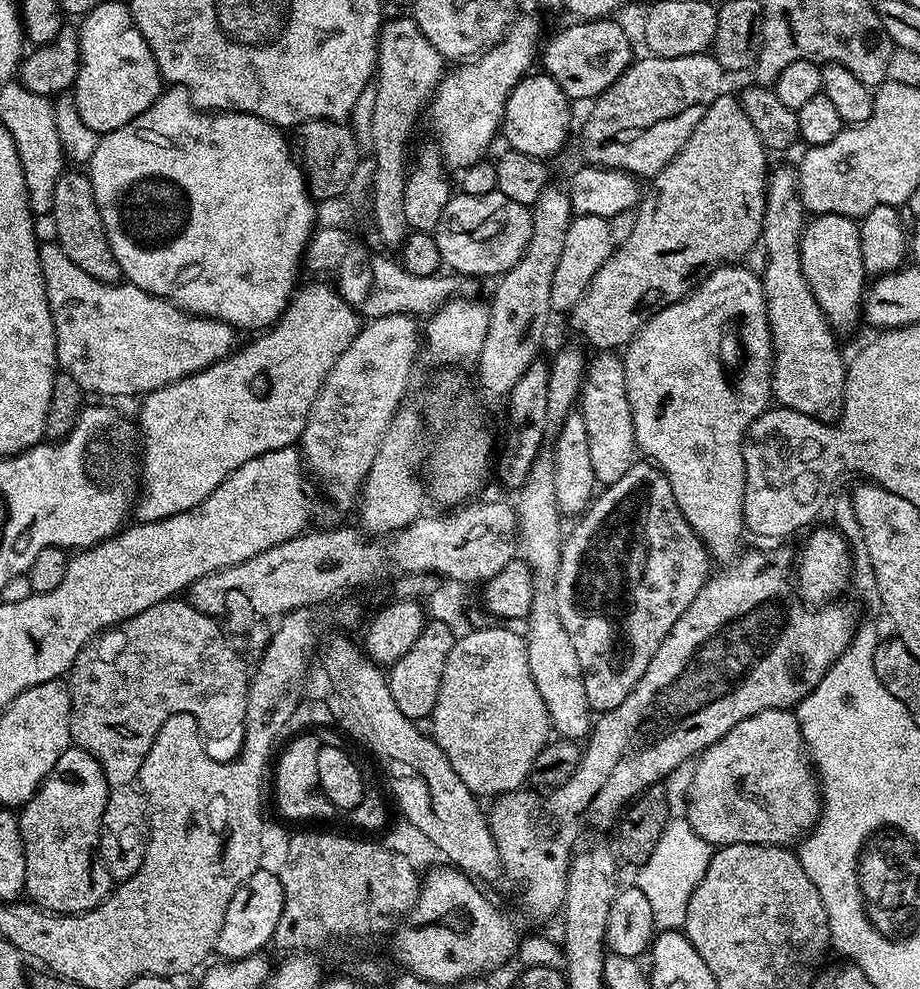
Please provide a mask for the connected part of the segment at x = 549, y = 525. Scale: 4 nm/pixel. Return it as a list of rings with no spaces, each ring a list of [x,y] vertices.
[[[537,455],[530,474],[518,490],[517,496],[520,497],[514,500],[514,507],[518,525],[518,552],[528,565],[528,569],[532,571],[533,594],[526,617],[530,674],[534,678],[534,686],[538,686],[538,694],[542,694],[544,699],[551,727],[555,731],[557,728],[560,731],[557,733],[563,739],[580,742],[594,727],[594,713],[586,698],[582,666],[578,666],[578,653],[574,650],[574,642],[570,642],[570,634],[566,634],[566,626],[562,626],[562,618],[558,614],[556,579],[562,543],[562,531],[560,532],[562,513],[556,507],[554,498],[551,455]]]

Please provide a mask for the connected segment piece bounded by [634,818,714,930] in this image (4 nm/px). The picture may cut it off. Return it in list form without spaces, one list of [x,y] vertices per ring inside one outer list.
[[[687,818],[669,819],[668,829],[658,838],[658,846],[654,846],[654,854],[646,858],[646,862],[639,865],[640,872],[634,880],[635,887],[646,894],[650,902],[650,910],[654,910],[654,922],[660,930],[680,930],[686,922],[688,900],[694,894],[698,882],[702,882],[702,874],[712,861],[713,845],[704,841],[697,834]]]

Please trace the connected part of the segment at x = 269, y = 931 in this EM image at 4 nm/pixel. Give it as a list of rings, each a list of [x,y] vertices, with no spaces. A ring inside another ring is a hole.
[[[262,866],[230,898],[230,906],[226,906],[226,918],[222,922],[222,930],[218,930],[216,952],[224,960],[241,960],[247,956],[261,953],[264,947],[272,944],[272,936],[278,930],[278,918],[282,918],[284,891],[279,875],[275,871],[267,872]]]

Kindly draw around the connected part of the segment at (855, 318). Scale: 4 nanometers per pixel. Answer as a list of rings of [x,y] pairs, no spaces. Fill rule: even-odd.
[[[842,214],[813,215],[800,234],[800,261],[802,274],[833,329],[843,334],[847,328],[861,323],[866,273],[862,262],[859,223],[853,217]]]

